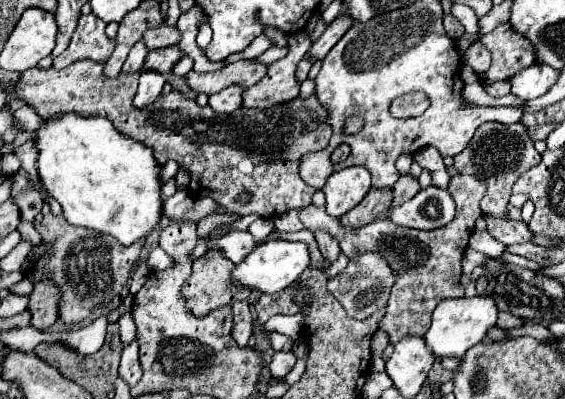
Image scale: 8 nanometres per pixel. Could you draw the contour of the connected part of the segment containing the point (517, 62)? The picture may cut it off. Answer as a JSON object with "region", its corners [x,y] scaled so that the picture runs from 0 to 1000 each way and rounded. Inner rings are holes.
{"region":[[[901,55],[880,65],[873,80],[848,95],[855,115],[873,135],[873,160],[855,188],[853,211],[901,201],[904,185],[940,165],[947,155],[947,125],[933,95],[912,85]]]}

